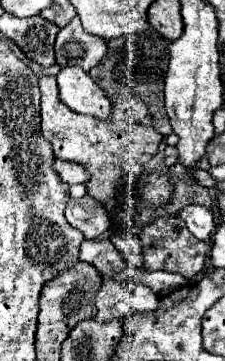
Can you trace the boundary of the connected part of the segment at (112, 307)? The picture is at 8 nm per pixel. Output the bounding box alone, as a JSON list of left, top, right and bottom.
[96,278,158,322]

